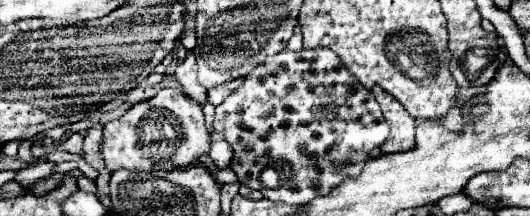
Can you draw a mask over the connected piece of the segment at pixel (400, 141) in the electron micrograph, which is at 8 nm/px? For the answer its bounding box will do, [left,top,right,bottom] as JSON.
[371,95,415,157]

